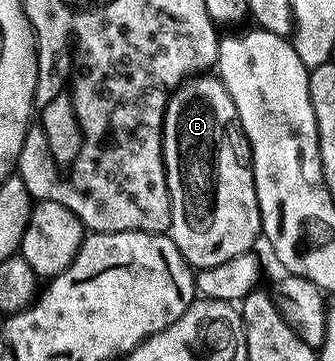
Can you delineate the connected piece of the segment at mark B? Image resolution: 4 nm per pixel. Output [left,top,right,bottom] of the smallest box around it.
[164,72,262,268]

